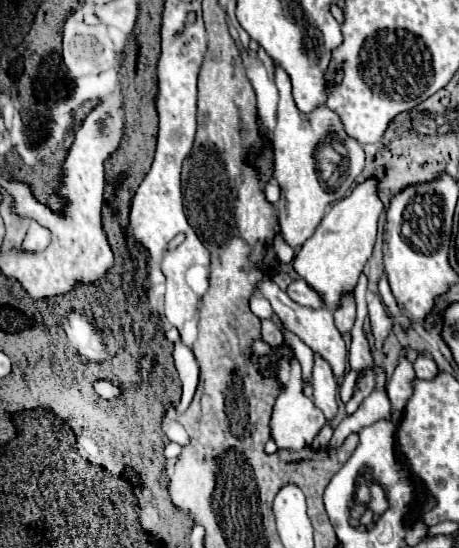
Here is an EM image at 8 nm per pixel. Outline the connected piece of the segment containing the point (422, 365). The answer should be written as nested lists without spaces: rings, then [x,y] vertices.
[[[417,357],[417,361],[413,363],[413,367],[417,371],[417,377],[419,379],[425,379],[425,381],[435,379],[439,375],[439,367],[435,365],[435,361],[431,361],[427,357]]]

